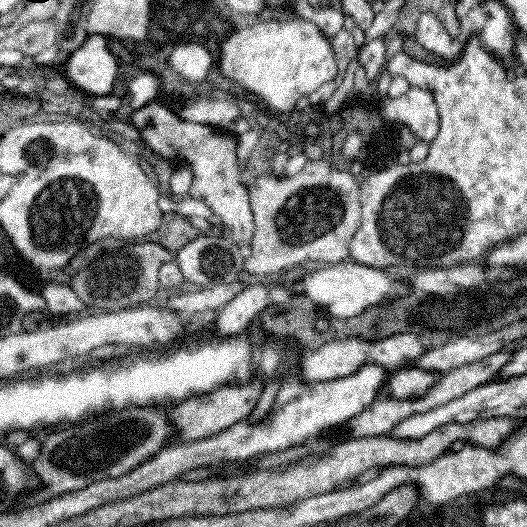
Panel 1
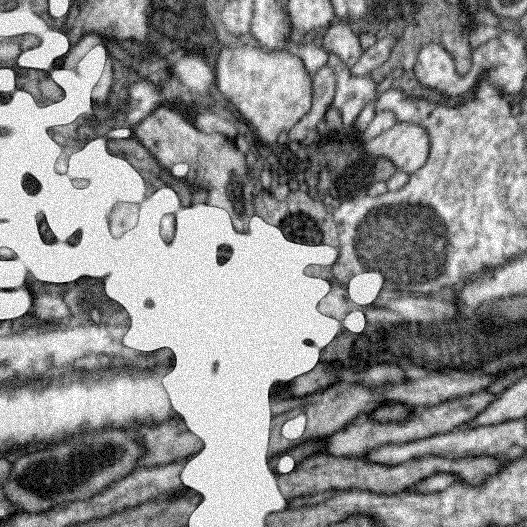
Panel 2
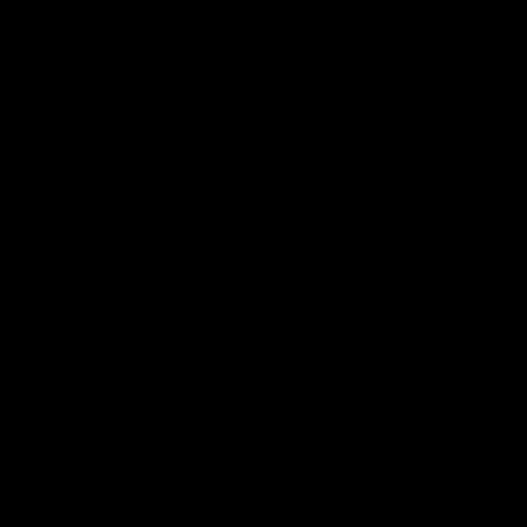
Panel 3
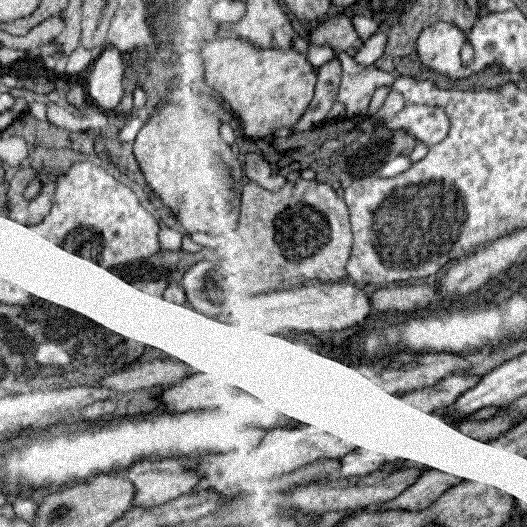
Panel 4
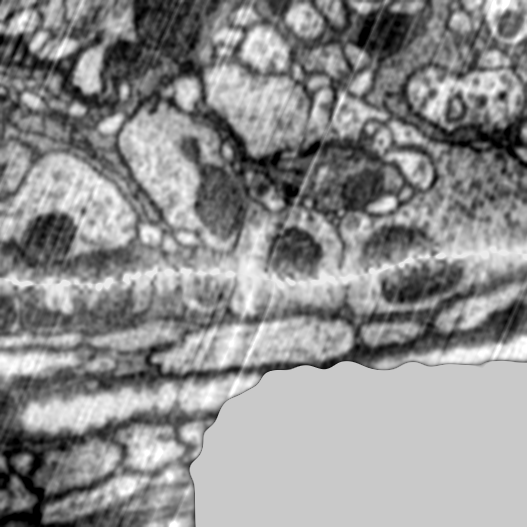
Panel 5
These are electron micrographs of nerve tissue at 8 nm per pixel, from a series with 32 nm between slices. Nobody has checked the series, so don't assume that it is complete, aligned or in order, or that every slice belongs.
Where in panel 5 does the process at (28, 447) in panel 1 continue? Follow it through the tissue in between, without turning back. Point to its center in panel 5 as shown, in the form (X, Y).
(25, 462)

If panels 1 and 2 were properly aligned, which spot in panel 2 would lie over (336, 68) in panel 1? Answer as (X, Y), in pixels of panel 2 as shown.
(311, 106)

